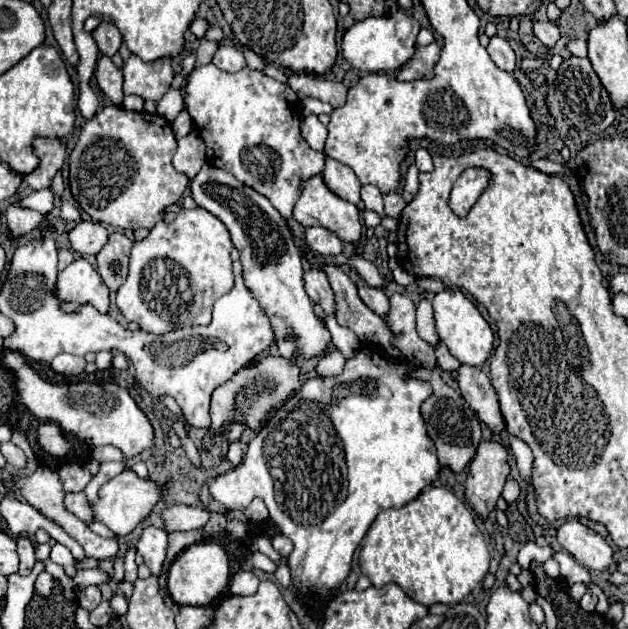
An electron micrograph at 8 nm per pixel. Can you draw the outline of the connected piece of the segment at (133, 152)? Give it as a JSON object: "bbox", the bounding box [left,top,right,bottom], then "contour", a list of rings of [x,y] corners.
{"bbox":[70,106,188,230],"contour":[[[104,106],[94,114],[92,120],[84,124],[80,130],[78,142],[70,152],[70,192],[80,208],[96,222],[104,222],[108,226],[120,230],[136,230],[136,228],[152,228],[158,220],[164,218],[166,206],[172,202],[180,202],[182,192],[188,188],[188,176],[180,174],[172,166],[172,154],[176,152],[176,138],[172,134],[170,122],[158,114],[148,112],[128,112],[122,106]]]}

